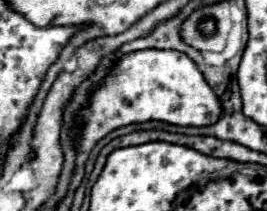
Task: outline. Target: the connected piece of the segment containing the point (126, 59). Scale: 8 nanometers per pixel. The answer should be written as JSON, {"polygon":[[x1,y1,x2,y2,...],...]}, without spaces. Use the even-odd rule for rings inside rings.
{"polygon":[[148,49,148,51,136,51,130,55,124,55,120,63,112,69,112,73,102,81,100,89,92,93,92,103,88,109,80,113,80,117,86,121,82,129,78,129,78,157,88,157,90,149,106,137,110,131,130,125,130,123,144,123,144,121,164,121,170,125,180,125,180,127,206,127,214,125,222,115,222,105,214,89,206,83,202,71,198,65,180,51,158,51,158,49]]}

